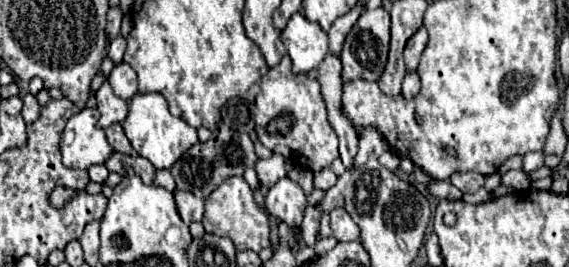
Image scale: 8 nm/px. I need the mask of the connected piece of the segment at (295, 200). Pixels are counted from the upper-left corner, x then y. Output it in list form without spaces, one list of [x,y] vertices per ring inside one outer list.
[[[284,176],[268,190],[266,208],[280,222],[298,228],[306,210],[304,190],[290,176]]]

